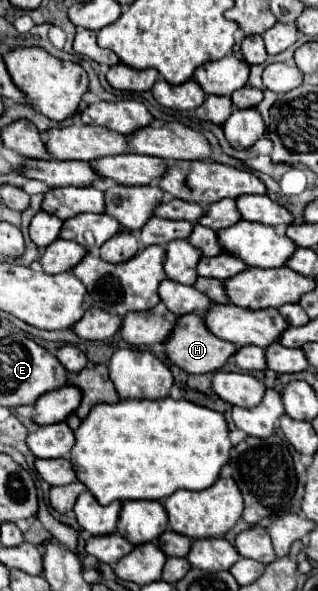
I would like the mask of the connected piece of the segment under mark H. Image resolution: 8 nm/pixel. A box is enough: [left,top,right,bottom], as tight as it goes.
[165,314,239,374]

